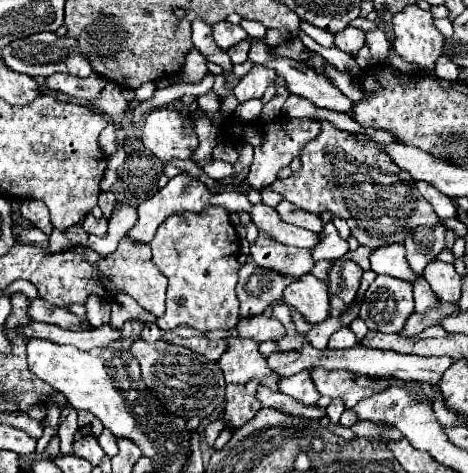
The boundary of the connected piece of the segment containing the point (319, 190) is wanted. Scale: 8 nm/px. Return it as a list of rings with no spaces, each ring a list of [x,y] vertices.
[[[329,121],[319,123],[319,137],[301,151],[301,171],[293,173],[289,179],[277,179],[273,185],[259,191],[275,191],[295,207],[313,215],[331,213],[333,217],[345,219],[359,245],[371,251],[391,243],[403,243],[417,225],[439,225],[439,217],[419,193],[407,171],[391,163],[383,151],[359,143],[351,133],[335,129]]]

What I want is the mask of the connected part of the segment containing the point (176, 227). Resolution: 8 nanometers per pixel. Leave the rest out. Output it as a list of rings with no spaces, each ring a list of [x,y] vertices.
[[[209,207],[203,213],[173,213],[167,217],[153,241],[153,263],[169,279],[167,311],[157,319],[161,329],[189,325],[199,331],[233,329],[239,321],[239,299],[235,295],[239,271],[239,235],[223,207]]]

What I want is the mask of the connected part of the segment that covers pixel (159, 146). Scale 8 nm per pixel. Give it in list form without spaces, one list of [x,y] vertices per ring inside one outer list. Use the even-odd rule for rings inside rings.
[[[161,107],[147,113],[141,143],[163,163],[169,159],[189,159],[199,145],[197,135],[183,131],[183,121],[177,109]]]

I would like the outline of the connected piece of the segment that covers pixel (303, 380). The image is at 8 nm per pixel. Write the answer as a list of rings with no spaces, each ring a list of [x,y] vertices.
[[[309,371],[297,373],[293,377],[283,377],[279,381],[279,391],[293,397],[295,401],[299,401],[303,405],[315,405],[317,399],[321,397],[309,377]]]

